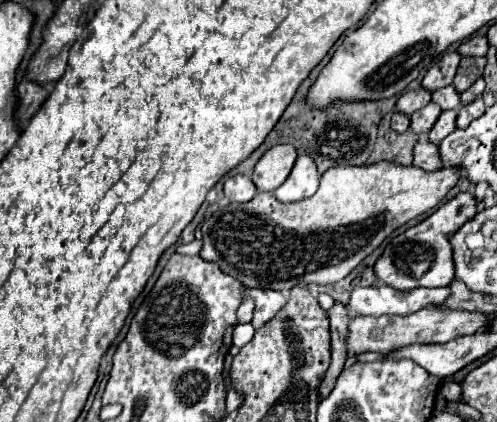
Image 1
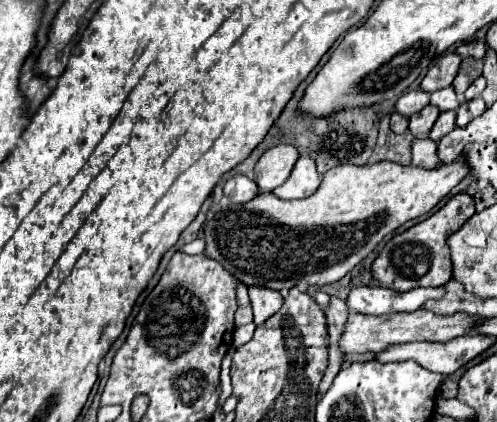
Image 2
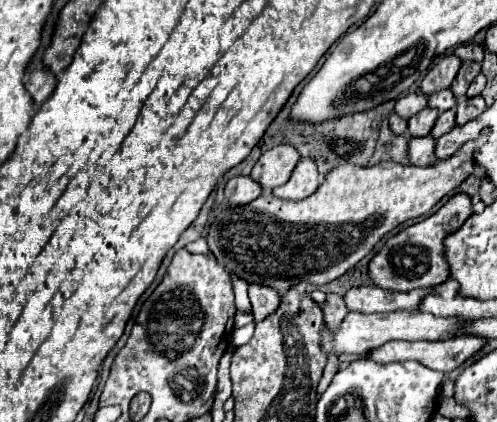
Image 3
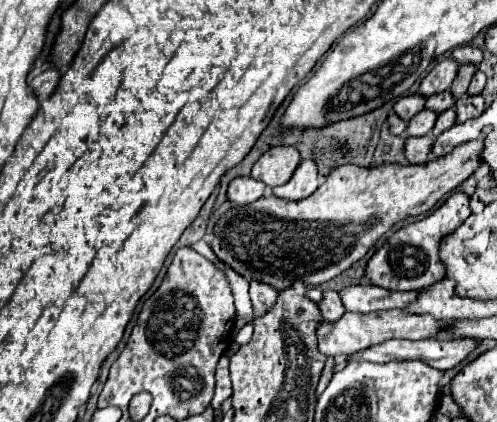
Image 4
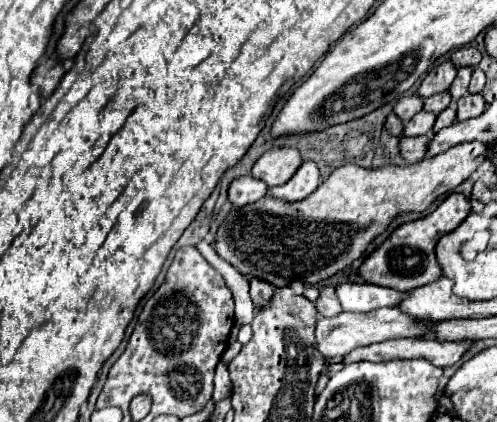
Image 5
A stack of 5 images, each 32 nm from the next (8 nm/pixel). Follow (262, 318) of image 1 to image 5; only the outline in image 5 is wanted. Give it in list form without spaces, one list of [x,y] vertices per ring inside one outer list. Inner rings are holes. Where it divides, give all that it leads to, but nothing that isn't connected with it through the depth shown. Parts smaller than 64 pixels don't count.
[[[260,278],[250,280],[250,296],[252,296],[252,302],[256,308],[264,306],[272,298],[272,292],[274,292],[274,288],[266,280],[260,280]]]

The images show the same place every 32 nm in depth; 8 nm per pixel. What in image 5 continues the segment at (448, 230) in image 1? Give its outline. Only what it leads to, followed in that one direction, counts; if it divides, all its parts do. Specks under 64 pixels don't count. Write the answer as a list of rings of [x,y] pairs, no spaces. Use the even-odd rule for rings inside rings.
[[[450,194],[434,212],[426,214],[424,218],[400,224],[370,256],[366,256],[358,268],[358,274],[364,282],[372,282],[378,286],[388,286],[394,290],[412,290],[420,284],[430,284],[440,276],[440,266],[436,264],[434,246],[436,240],[448,232],[452,232],[466,216],[470,214],[470,202],[462,194]]]

